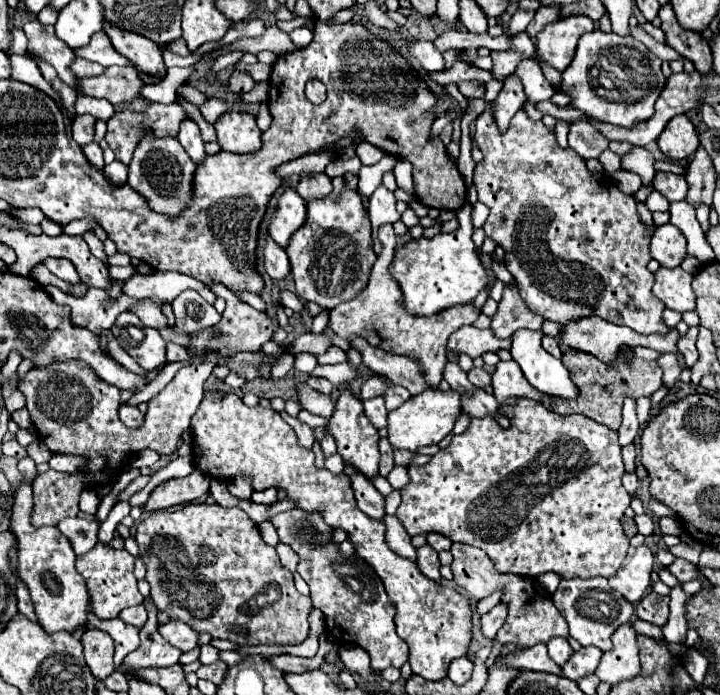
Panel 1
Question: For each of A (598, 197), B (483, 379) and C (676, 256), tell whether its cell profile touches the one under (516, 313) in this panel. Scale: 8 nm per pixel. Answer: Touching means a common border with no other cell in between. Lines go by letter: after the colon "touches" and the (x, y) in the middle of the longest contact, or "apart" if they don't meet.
A: touches (526, 302)
B: apart
C: apart

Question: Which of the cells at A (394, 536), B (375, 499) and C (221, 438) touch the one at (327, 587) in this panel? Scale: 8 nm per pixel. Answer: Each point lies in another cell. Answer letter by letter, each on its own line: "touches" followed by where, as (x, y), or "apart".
A: apart
B: apart
C: touches (388, 600)

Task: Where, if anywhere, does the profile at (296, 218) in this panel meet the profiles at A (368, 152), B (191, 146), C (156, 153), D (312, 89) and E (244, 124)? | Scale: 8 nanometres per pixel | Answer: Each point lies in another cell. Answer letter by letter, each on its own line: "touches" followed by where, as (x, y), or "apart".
A: apart
B: apart
C: apart
D: apart
E: apart

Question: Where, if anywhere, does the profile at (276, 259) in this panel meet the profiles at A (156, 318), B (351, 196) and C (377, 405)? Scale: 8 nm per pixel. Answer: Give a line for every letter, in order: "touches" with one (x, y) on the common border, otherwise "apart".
A: apart
B: touches (288, 260)
C: apart

